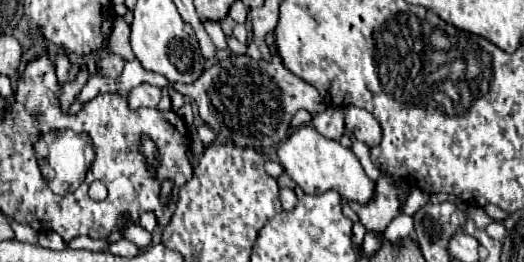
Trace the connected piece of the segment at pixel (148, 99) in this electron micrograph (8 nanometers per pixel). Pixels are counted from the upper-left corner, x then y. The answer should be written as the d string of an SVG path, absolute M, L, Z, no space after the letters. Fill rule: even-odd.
M141 84L127 94L127 106L131 110L137 110L141 106L155 108L159 100L161 100L161 88L153 88L151 84Z

